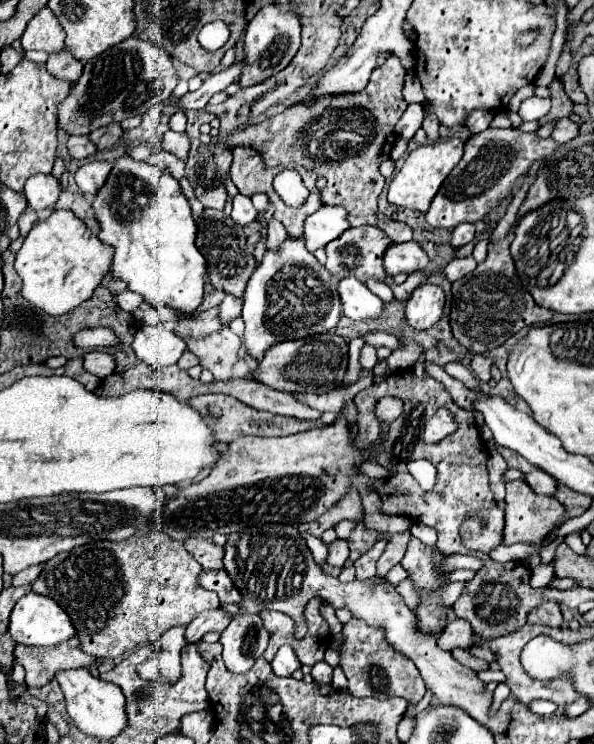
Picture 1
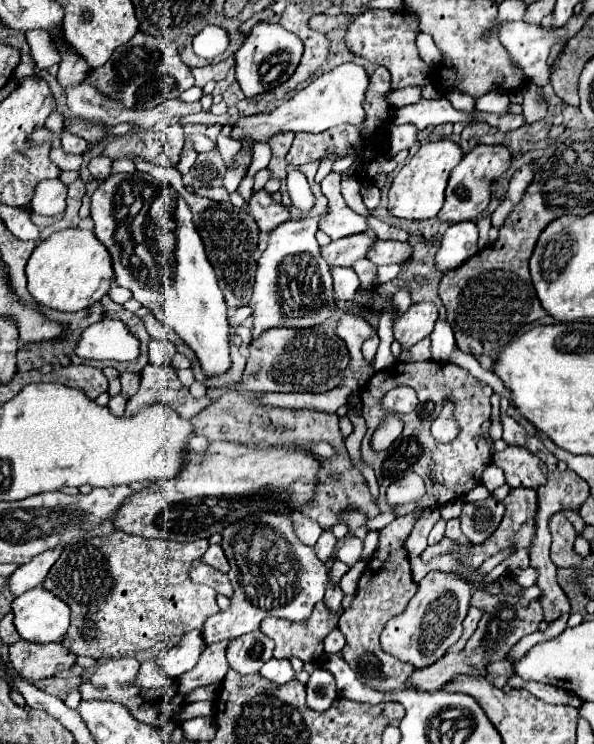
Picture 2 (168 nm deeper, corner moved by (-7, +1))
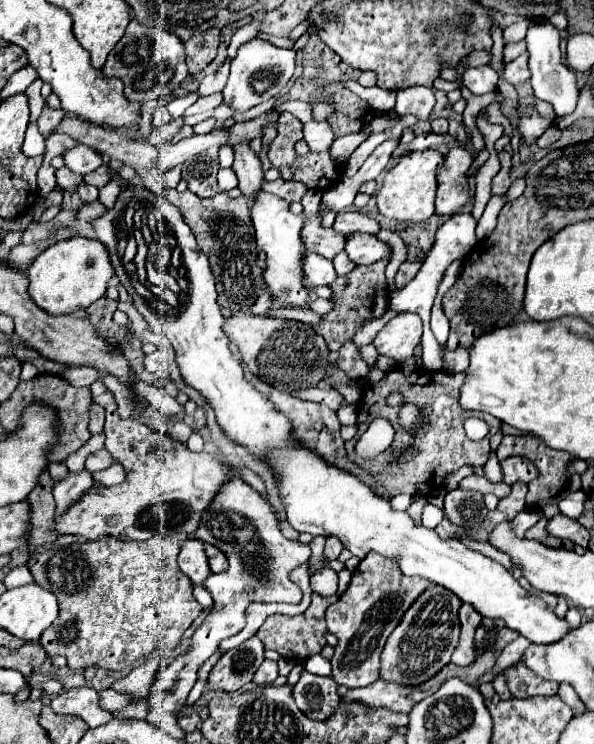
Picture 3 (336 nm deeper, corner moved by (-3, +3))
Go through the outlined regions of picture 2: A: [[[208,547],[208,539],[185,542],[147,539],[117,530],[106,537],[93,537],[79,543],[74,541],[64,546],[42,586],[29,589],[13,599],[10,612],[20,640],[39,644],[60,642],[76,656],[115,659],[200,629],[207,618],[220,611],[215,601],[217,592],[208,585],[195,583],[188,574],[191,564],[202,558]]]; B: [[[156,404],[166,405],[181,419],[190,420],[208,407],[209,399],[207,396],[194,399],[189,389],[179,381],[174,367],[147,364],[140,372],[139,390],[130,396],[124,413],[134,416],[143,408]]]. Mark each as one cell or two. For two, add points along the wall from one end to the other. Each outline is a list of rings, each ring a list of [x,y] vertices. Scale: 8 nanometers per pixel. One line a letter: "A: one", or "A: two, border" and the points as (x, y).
A: two, border (41, 586), (58, 596), (69, 608), (69, 624), (62, 639), (59, 641)
B: one

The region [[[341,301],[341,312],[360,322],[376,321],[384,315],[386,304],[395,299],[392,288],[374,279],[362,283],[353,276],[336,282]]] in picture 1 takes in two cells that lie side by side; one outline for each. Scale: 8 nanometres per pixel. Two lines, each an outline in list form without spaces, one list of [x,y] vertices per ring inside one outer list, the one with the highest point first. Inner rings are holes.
[[[353,276],[343,277],[336,282],[341,301],[341,312],[347,318],[360,322],[376,321],[384,315],[386,303],[366,283]]]
[[[371,279],[366,281],[366,287],[368,287],[371,292],[374,292],[376,296],[379,296],[386,304],[395,299],[392,288],[390,288],[388,284],[385,284],[385,282],[377,282]]]

